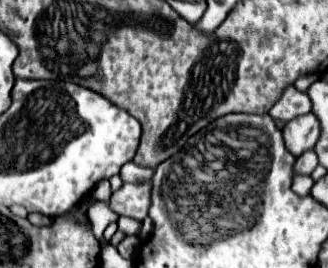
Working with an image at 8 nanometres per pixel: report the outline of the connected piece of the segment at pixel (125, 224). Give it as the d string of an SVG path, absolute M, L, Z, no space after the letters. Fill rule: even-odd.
M120 217L120 219L118 219L118 229L124 231L126 235L136 235L136 237L138 237L140 225L142 225L142 223L136 221L136 219L132 219L132 217Z

